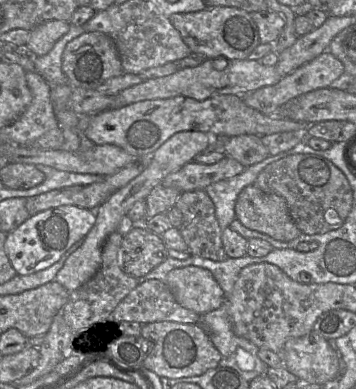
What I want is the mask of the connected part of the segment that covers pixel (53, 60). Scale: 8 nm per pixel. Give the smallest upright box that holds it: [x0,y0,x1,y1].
[32,25,85,85]

